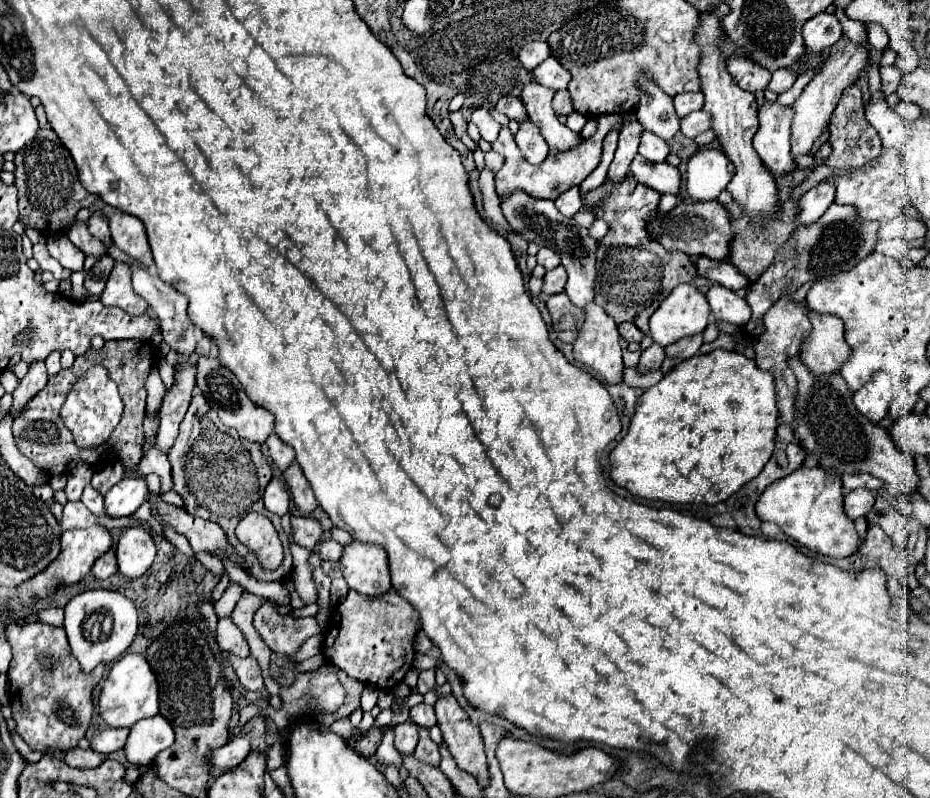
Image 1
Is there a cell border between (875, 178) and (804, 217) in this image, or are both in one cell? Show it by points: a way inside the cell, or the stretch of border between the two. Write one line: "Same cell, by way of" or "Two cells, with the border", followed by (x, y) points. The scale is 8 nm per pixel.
Two cells, with the border (828, 181), (830, 183), (833, 183), (835, 187), (836, 194), (834, 197), (834, 203)

